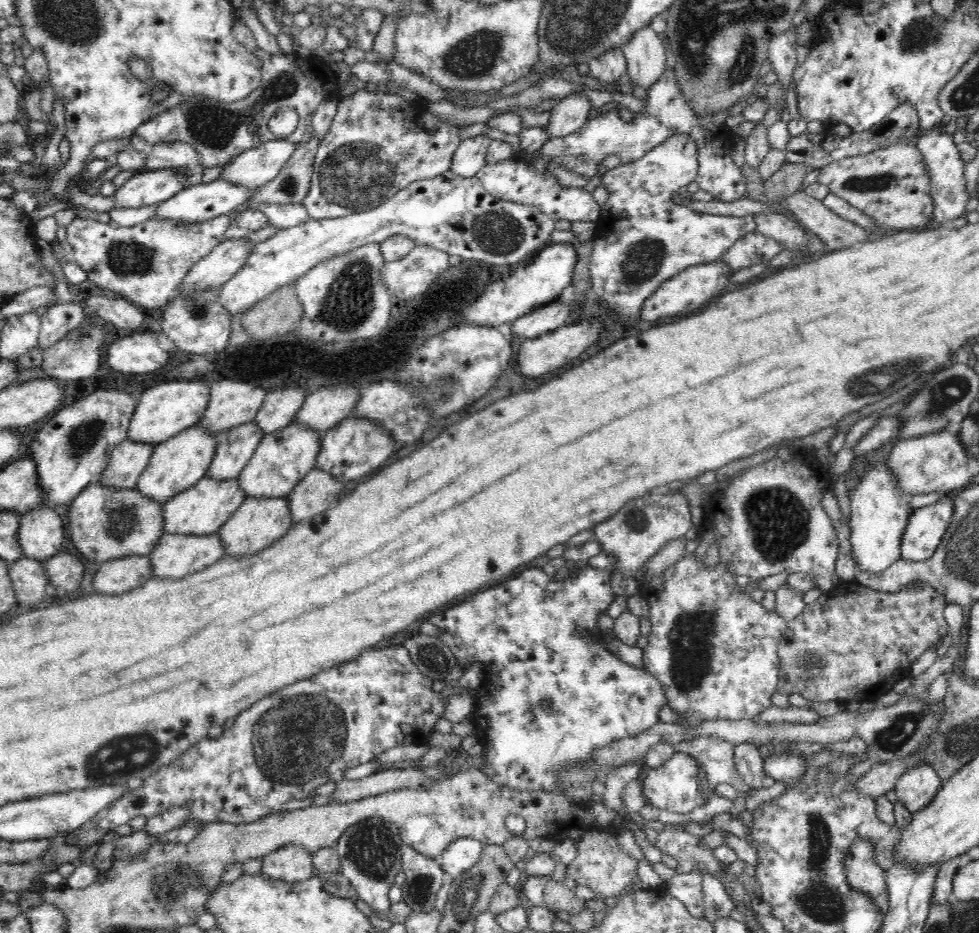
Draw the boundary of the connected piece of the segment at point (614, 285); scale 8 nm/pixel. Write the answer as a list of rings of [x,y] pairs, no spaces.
[[[676,134],[648,152],[641,160],[622,163],[604,172],[601,184],[609,191],[609,199],[600,210],[598,231],[593,239],[592,258],[588,264],[591,295],[601,302],[605,314],[622,322],[636,320],[645,300],[671,277],[688,267],[718,260],[732,245],[750,232],[756,231],[752,215],[726,216],[719,213],[694,212],[687,206],[677,205],[670,197],[682,186],[697,178],[698,148],[691,136]]]

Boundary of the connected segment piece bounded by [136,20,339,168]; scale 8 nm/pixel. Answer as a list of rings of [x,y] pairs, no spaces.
[[[241,20],[235,21],[232,33],[240,44],[260,59],[262,84],[259,88],[243,100],[232,103],[206,100],[203,96],[184,100],[176,108],[148,120],[136,130],[136,135],[142,137],[147,146],[178,139],[191,143],[192,147],[196,148],[203,168],[224,167],[241,153],[257,148],[258,145],[269,142],[268,140],[276,140],[276,135],[269,130],[268,122],[280,110],[289,108],[294,108],[299,115],[299,124],[296,131],[286,139],[292,143],[309,142],[313,132],[313,115],[319,104],[322,100],[339,98],[337,76],[329,64],[313,54],[308,57],[306,70],[302,70],[295,58],[262,50],[252,31]]]

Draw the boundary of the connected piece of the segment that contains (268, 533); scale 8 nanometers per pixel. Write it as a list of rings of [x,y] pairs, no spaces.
[[[246,497],[240,508],[236,509],[236,512],[230,516],[230,520],[227,520],[217,533],[224,545],[224,555],[239,557],[263,551],[264,548],[284,536],[292,525],[292,511],[288,508],[287,497]]]

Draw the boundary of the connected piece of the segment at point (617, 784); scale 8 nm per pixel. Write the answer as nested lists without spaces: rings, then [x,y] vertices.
[[[626,763],[618,768],[611,770],[605,779],[605,793],[601,796],[603,804],[612,810],[625,810],[624,801],[622,801],[622,790],[638,778],[642,763]]]

